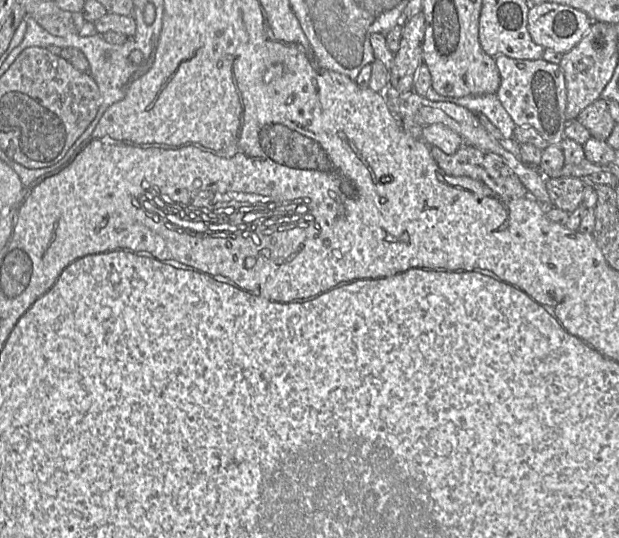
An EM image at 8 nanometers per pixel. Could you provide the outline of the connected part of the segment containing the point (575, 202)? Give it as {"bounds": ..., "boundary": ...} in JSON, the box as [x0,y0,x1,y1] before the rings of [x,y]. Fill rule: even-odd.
{"bounds":[545,176,586,214],"boundary":[[[567,176],[546,178],[545,184],[552,206],[571,214],[583,202],[586,188],[586,181],[583,178]]]}

